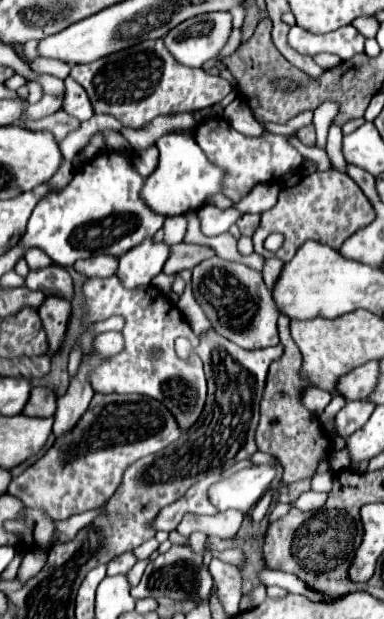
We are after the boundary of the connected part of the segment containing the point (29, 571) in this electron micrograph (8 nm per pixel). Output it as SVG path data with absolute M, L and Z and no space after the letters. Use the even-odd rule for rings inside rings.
M47 550L25 554L23 562L19 566L19 572L17 572L17 580L19 582L29 582L31 576L35 576L35 574L41 572L41 568L45 566L45 562L47 562Z

